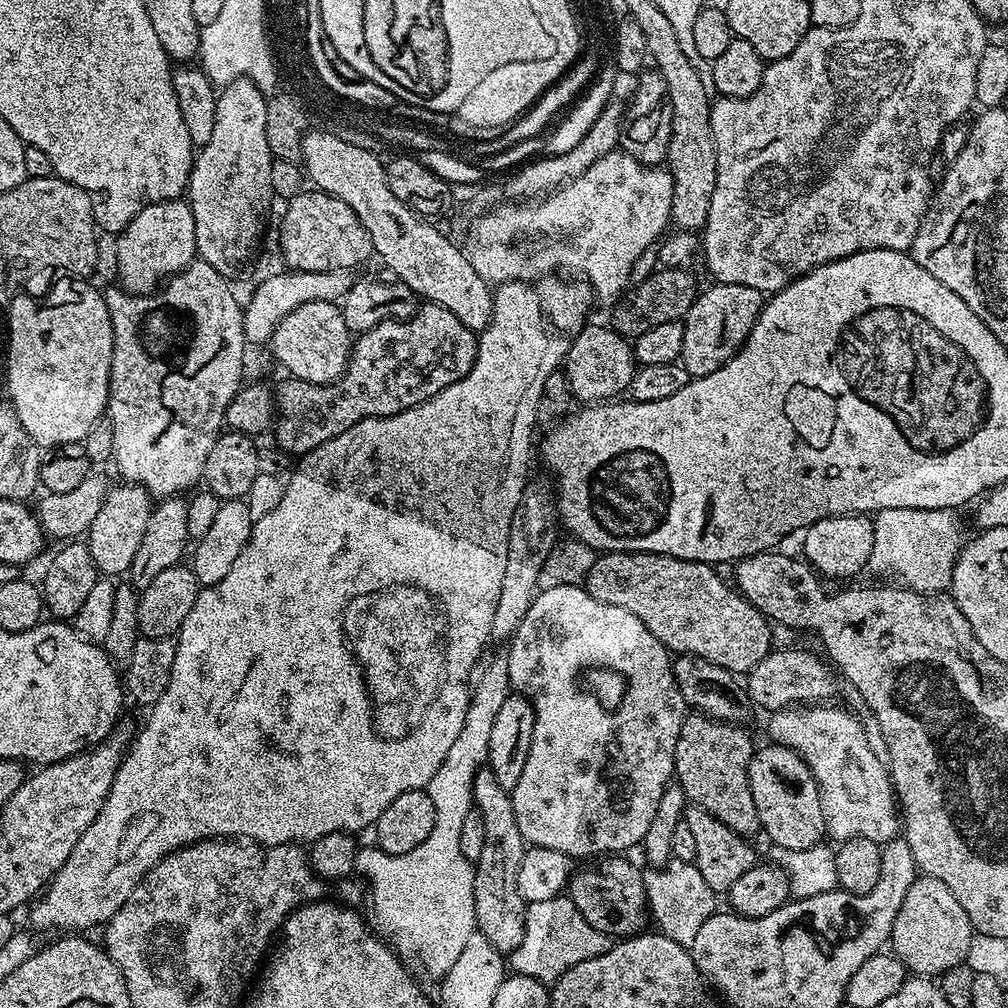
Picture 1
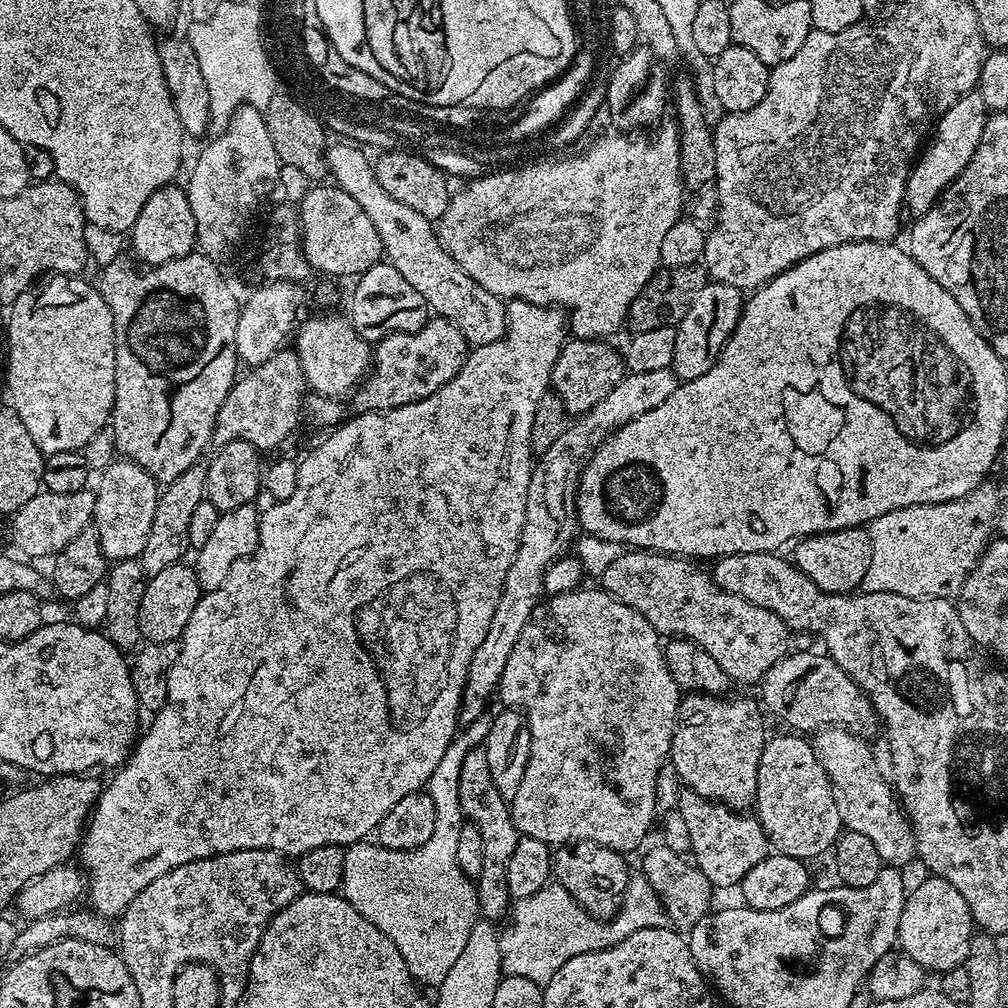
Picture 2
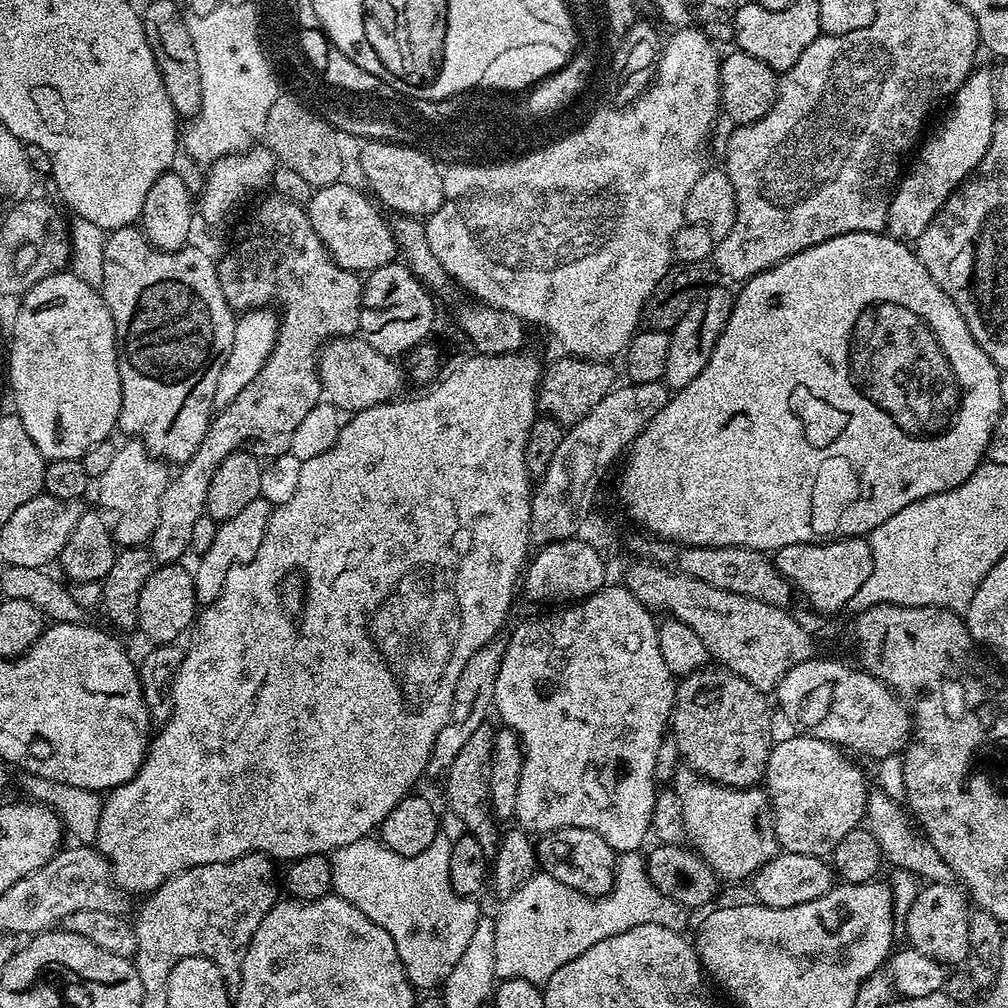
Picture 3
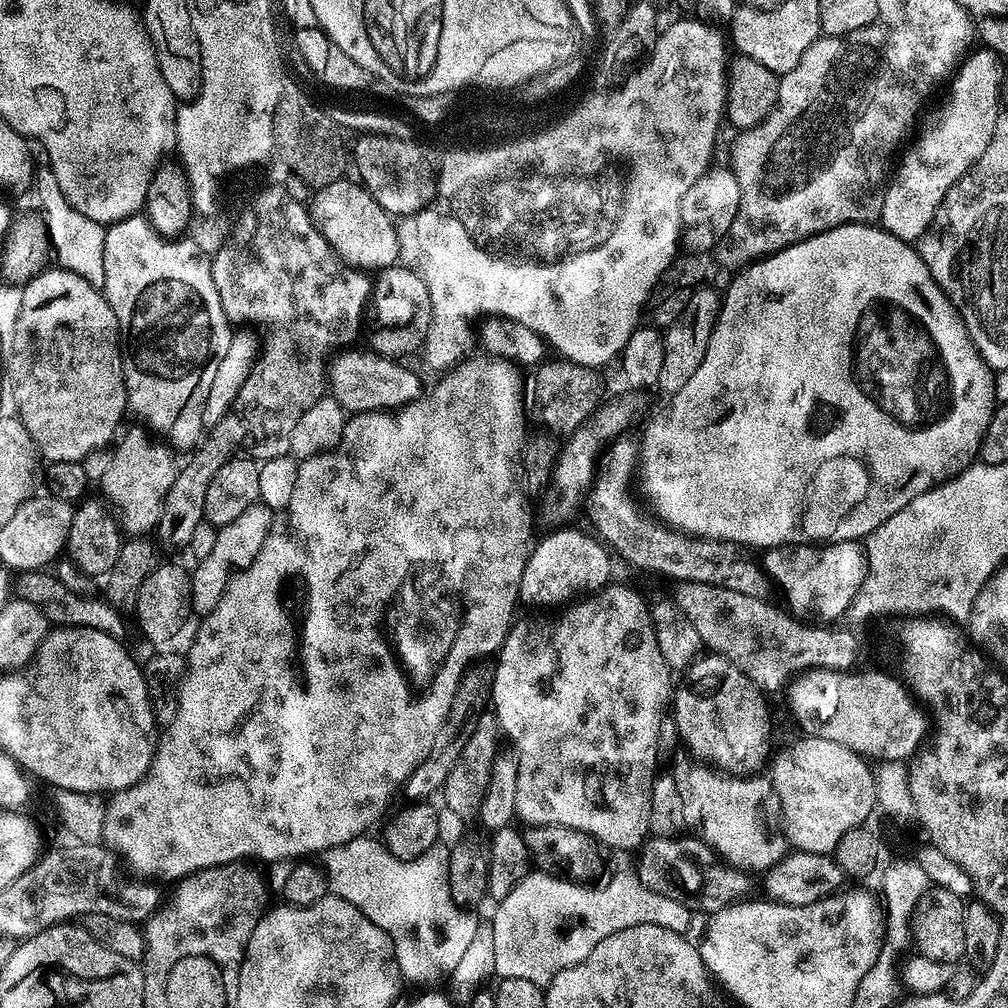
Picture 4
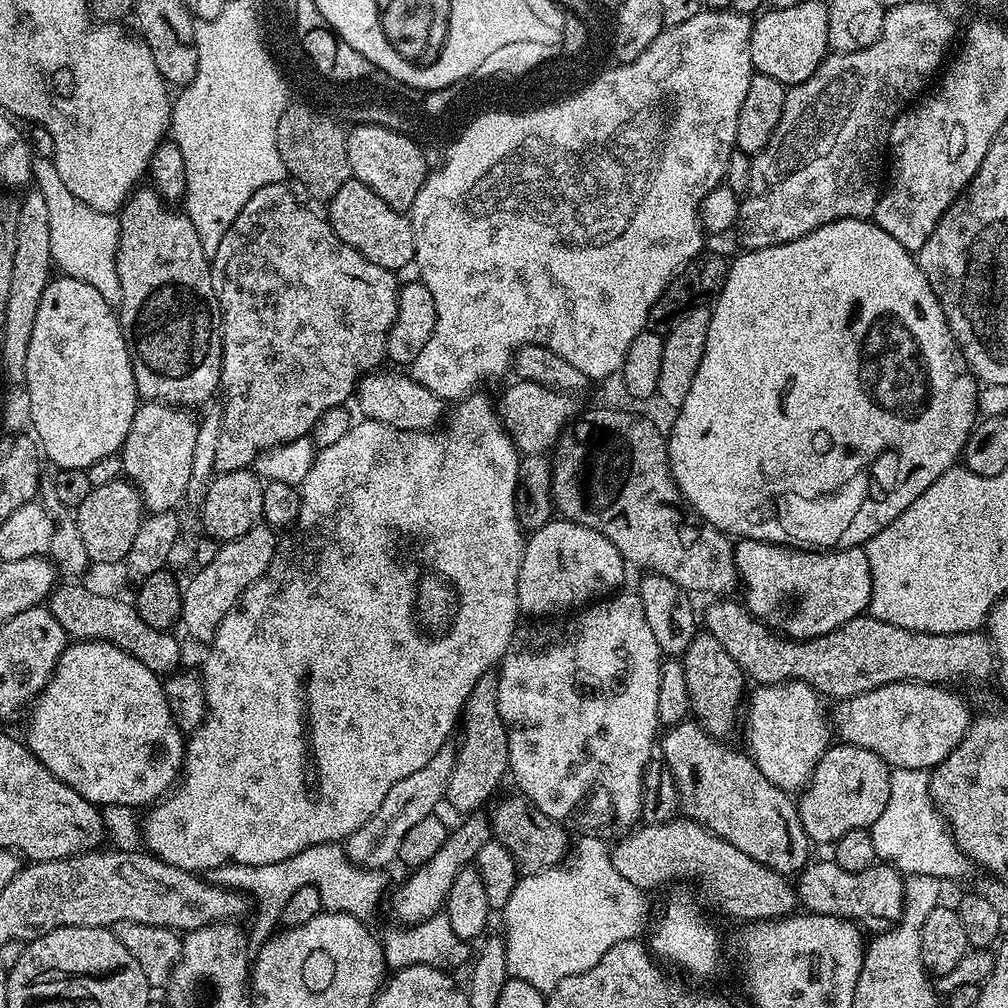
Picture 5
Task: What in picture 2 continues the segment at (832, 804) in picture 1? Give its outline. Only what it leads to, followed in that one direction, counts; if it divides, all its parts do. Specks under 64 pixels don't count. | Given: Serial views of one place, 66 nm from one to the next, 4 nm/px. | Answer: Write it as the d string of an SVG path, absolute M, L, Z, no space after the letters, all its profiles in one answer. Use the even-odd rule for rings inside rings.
M833 726L815 735L814 747L837 791L843 825L851 832L870 838L881 861L887 865L904 868L912 860L914 862L918 853L912 824L891 781L878 771L871 745L846 728Z

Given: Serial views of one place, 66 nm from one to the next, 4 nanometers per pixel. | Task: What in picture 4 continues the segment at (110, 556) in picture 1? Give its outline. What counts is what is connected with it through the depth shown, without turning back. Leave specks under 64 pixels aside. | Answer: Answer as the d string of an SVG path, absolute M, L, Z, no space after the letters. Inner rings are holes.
M132 428L119 437L114 448L114 463L102 481L102 488L116 495L120 503L122 524L132 534L148 534L160 523L160 515L164 509L164 499L178 475L178 463L172 452L164 444L152 440L152 436L144 428Z

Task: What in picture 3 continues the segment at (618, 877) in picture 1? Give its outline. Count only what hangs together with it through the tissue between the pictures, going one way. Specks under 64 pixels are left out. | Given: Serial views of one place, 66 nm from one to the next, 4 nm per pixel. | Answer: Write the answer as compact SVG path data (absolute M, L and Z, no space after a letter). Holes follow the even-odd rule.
M566 828L559 832L545 832L535 841L539 867L558 882L578 890L583 896L604 896L616 883L618 854L594 830Z

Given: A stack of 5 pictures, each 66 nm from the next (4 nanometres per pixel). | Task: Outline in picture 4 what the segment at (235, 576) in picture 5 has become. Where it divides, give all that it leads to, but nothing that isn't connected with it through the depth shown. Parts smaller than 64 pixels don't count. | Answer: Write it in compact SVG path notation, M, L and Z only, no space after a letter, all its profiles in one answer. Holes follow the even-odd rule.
M252 504L241 517L236 518L226 526L219 528L217 541L211 553L199 560L196 569L190 572L192 577L192 611L196 614L207 614L218 606L222 594L234 575L234 570L249 568L258 558L258 552L266 542L274 523L274 513L265 504Z

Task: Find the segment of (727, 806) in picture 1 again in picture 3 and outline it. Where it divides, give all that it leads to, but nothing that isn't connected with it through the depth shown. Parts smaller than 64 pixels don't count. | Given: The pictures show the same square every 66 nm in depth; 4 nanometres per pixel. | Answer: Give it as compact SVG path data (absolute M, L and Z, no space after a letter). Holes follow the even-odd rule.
M705 666L690 675L683 677L676 685L676 702L672 706L672 718L670 721L670 732L676 741L680 751L680 759L689 768L693 768L699 776L704 776L707 780L713 780L719 784L730 784L734 788L750 788L759 785L764 779L764 771L768 765L768 759L772 753L774 735L772 736L772 712L768 709L769 697L763 692L759 692L746 678L734 674L730 669L723 666Z

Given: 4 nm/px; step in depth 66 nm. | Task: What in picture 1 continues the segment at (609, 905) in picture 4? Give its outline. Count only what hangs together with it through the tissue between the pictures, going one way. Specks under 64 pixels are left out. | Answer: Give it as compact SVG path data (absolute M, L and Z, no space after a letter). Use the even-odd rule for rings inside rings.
M561 894L546 902L534 902L526 908L526 930L522 934L522 942L510 954L510 968L515 975L529 976L532 980L540 980L551 986L566 970L578 966L578 962L586 962L586 958L598 958L606 954L606 950L614 943L613 937L604 932L594 930L582 914L578 914L578 906Z

